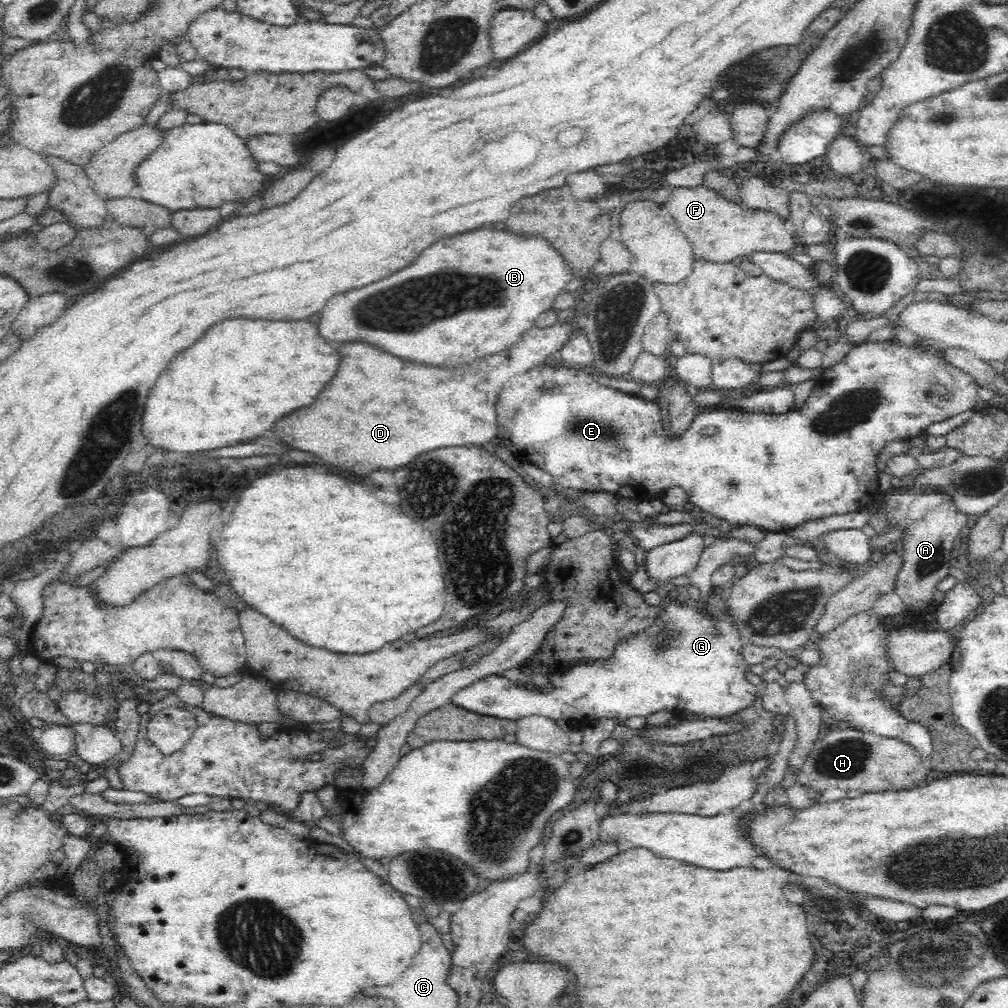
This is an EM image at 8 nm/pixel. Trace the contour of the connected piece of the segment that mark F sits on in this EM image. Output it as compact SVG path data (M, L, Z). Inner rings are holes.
M706 185L694 188L673 188L662 208L678 223L682 234L690 243L697 259L714 264L746 258L753 252L784 253L792 250L797 240L785 229L785 219L774 212L760 212L741 206L739 202L725 200L718 191Z

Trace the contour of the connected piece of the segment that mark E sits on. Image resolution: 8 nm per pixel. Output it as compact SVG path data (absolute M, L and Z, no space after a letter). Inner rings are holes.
M864 341L856 344L850 352L835 366L826 369L818 379L812 394L808 396L807 404L803 408L795 409L784 414L746 414L742 412L718 411L716 408L702 408L692 421L691 428L678 439L664 432L662 415L659 404L654 400L645 400L636 395L628 395L612 388L600 385L594 379L588 379L588 371L574 366L550 366L530 368L529 372L520 372L504 384L504 390L498 400L498 440L500 445L509 448L518 461L530 461L536 468L544 470L552 478L557 488L568 487L576 491L600 492L606 491L632 501L648 501L664 495L670 486L680 486L689 496L689 501L696 506L696 510L708 512L735 526L756 526L766 532L785 532L802 523L819 520L832 515L844 515L859 512L867 508L876 500L878 492L878 472L876 455L888 442L894 440L911 440L925 435L926 429L933 423L969 411L976 406L980 399L976 383L964 373L944 363L940 359L938 349L921 350L921 348L906 348L898 346L893 341ZM705 427L715 427L717 431L712 436L702 433Z

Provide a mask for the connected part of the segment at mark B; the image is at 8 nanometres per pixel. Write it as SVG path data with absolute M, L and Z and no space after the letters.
M484 226L444 238L420 252L406 268L358 290L334 296L322 310L320 332L330 342L366 342L382 352L430 368L463 368L479 359L498 355L516 344L535 326L541 312L552 308L556 296L572 280L560 255L537 236L520 236Z

